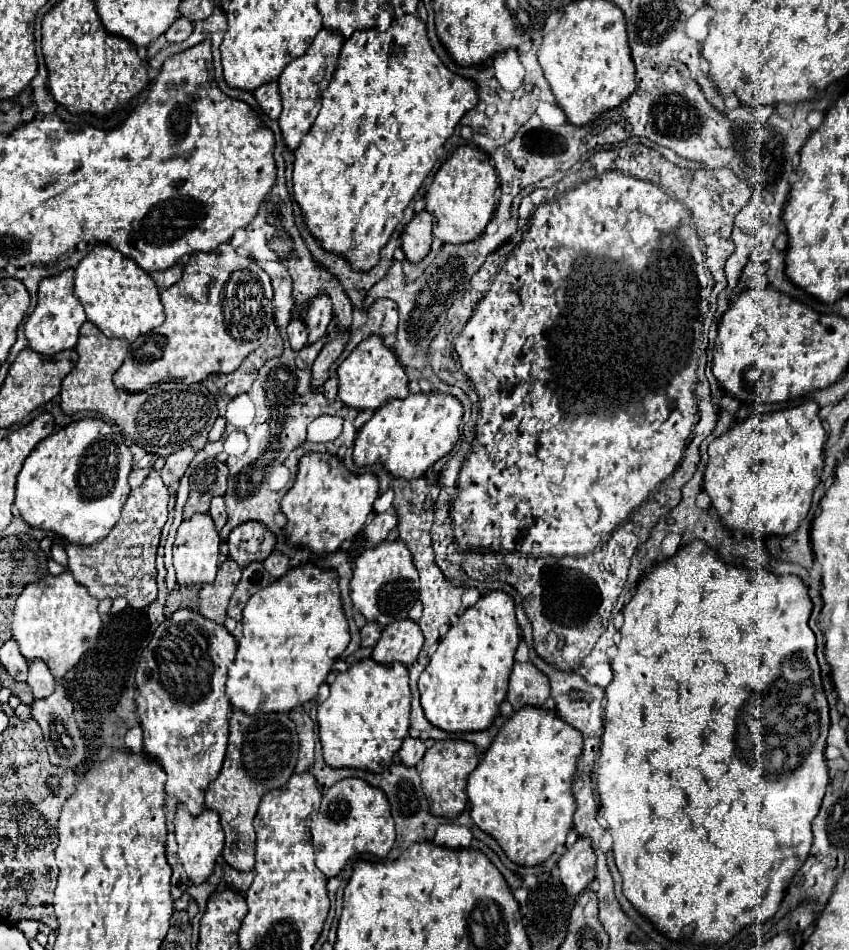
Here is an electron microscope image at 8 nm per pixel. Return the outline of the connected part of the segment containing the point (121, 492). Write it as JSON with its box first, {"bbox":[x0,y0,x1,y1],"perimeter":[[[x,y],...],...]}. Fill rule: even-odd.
{"bbox":[15,419,133,545],"perimeter":[[[81,419],[75,421],[57,433],[43,439],[31,455],[25,459],[23,469],[17,477],[17,495],[15,495],[15,507],[23,521],[31,525],[33,529],[45,529],[53,531],[61,537],[65,537],[71,543],[91,545],[95,541],[101,541],[109,535],[109,531],[119,521],[121,509],[129,497],[129,483],[127,477],[133,469],[131,465],[133,455],[129,445],[125,445],[125,439],[115,433],[115,429],[101,421],[101,419]]]}

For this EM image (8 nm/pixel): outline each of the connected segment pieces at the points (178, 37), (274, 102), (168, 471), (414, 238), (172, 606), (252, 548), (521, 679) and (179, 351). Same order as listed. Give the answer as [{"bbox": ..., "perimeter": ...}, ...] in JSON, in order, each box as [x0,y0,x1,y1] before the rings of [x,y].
[{"bbox":[165,17,193,43],"perimeter":[[[179,17],[179,19],[167,29],[165,39],[167,39],[169,43],[181,43],[181,41],[185,41],[185,39],[191,35],[191,31],[193,31],[193,23],[187,21],[185,17]]]},{"bbox":[253,81,281,119],"perimeter":[[[275,81],[265,83],[259,89],[255,89],[253,97],[257,99],[259,107],[267,113],[269,119],[277,119],[281,115],[281,97],[279,97],[279,89]]]},{"bbox":[161,447,195,487],"perimeter":[[[185,447],[185,449],[173,453],[171,457],[167,457],[165,467],[161,469],[161,477],[163,477],[163,483],[167,487],[173,485],[173,483],[177,483],[185,475],[185,471],[187,471],[193,455],[195,455],[195,451],[191,447]]]},{"bbox":[401,211,433,263],"perimeter":[[[427,211],[415,215],[411,219],[411,223],[407,223],[407,227],[401,235],[401,241],[403,241],[401,249],[405,251],[407,261],[419,263],[421,259],[427,257],[427,253],[431,249],[431,241],[433,241],[431,227],[433,227],[433,217]]]},{"bbox":[165,585,199,617],"perimeter":[[[177,585],[169,595],[167,595],[167,603],[165,603],[165,615],[171,617],[175,611],[189,607],[189,609],[197,609],[197,593],[199,593],[199,585]]]},{"bbox":[227,521,275,567],"perimeter":[[[249,521],[231,531],[227,545],[229,545],[229,557],[237,565],[247,567],[251,565],[251,561],[263,563],[271,555],[275,547],[275,535],[265,525]]]},{"bbox":[507,663,549,711],"perimeter":[[[515,663],[509,679],[507,701],[515,711],[523,707],[541,707],[549,699],[549,679],[531,663]]]},{"bbox":[113,243,273,393],"perimeter":[[[229,243],[207,253],[193,253],[183,269],[181,281],[161,291],[161,303],[165,307],[165,323],[129,345],[129,355],[113,377],[115,387],[123,391],[139,393],[147,391],[153,383],[175,379],[191,385],[207,379],[211,373],[233,373],[267,339],[267,327],[273,321],[273,287],[269,275],[249,257],[237,255]]]}]

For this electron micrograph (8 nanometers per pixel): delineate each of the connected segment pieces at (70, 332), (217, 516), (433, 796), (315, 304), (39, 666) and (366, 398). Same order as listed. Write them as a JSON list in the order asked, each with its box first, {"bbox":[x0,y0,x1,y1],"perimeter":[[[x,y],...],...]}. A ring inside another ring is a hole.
[{"bbox":[25,269,85,355],"perimeter":[[[67,269],[55,277],[47,277],[39,283],[39,299],[35,311],[25,321],[25,337],[29,349],[41,355],[55,355],[65,349],[73,349],[79,337],[79,329],[85,323],[81,301],[73,295],[73,269]]]},{"bbox":[209,497,227,531],"perimeter":[[[215,497],[215,499],[211,501],[211,511],[209,511],[209,515],[211,515],[213,523],[215,523],[215,529],[221,531],[223,525],[225,525],[225,521],[227,521],[227,515],[225,515],[225,501],[223,501],[223,497]]]},{"bbox":[421,741,479,819],"perimeter":[[[435,741],[435,745],[425,753],[421,761],[421,785],[423,785],[425,797],[429,799],[431,813],[435,813],[437,817],[447,817],[447,819],[455,819],[457,815],[463,813],[467,805],[467,793],[465,793],[467,777],[475,771],[477,765],[479,765],[477,747],[473,743]]]},{"bbox":[305,295,333,345],"perimeter":[[[319,295],[319,297],[315,297],[315,301],[309,303],[309,309],[305,315],[305,325],[309,331],[309,343],[307,345],[317,343],[319,339],[325,337],[331,317],[333,317],[333,309],[331,309],[329,297]]]},{"bbox":[27,661,55,699],"perimeter":[[[31,661],[29,663],[27,683],[29,683],[35,699],[49,697],[55,691],[55,677],[51,677],[51,671],[47,671],[47,665],[43,661]]]},{"bbox":[337,335,409,411],"perimeter":[[[377,335],[367,337],[351,351],[351,355],[339,365],[337,379],[339,379],[339,399],[343,401],[343,405],[353,407],[357,411],[363,409],[377,411],[387,401],[405,399],[409,395],[407,389],[409,379],[405,375],[403,365],[397,361],[395,353],[383,345],[383,339]]]}]

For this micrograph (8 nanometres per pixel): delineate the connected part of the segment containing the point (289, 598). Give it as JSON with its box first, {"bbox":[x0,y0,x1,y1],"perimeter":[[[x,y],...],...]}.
{"bbox":[227,565,349,713],"perimeter":[[[315,565],[289,569],[281,579],[259,589],[243,609],[243,637],[237,657],[227,675],[227,697],[233,709],[243,713],[287,713],[297,705],[311,701],[319,685],[331,673],[333,663],[349,645],[349,627],[339,597],[339,577],[335,571],[321,571]]]}

